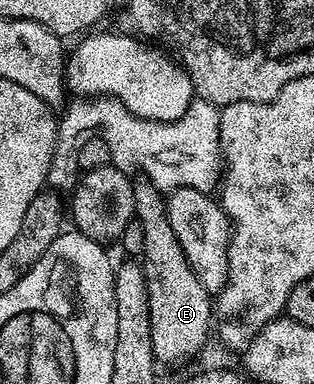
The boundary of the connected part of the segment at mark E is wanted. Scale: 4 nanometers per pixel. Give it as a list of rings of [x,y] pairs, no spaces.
[[[150,182],[142,183],[135,184],[135,219],[141,222],[141,231],[145,234],[145,250],[141,263],[145,274],[145,286],[149,294],[153,354],[160,365],[171,364],[174,360],[191,360],[206,346],[207,331],[210,328],[212,331],[213,300],[205,290],[205,286],[201,286],[197,274],[193,274],[193,270],[181,250],[181,242],[177,242],[177,234],[173,234],[173,226],[169,226],[164,193],[160,192],[158,188],[154,188]]]

